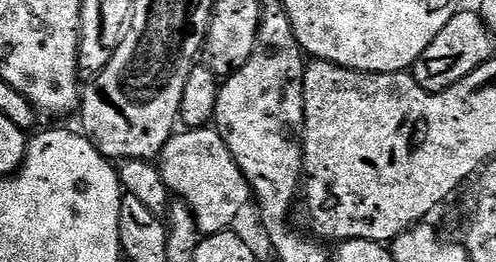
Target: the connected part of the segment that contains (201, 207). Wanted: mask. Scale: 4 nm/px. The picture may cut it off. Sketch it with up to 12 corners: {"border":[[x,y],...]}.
{"border":[[213,127],[175,131],[156,163],[203,236],[250,183]]}

